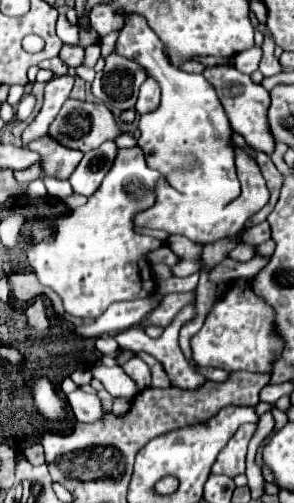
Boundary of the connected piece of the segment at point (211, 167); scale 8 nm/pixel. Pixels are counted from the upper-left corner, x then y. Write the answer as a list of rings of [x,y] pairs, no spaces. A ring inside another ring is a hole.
[[[126,17],[126,25],[116,41],[116,53],[142,65],[162,89],[160,107],[154,113],[142,115],[138,123],[138,145],[144,149],[148,165],[158,169],[180,193],[204,195],[222,205],[230,203],[240,193],[240,181],[230,147],[230,123],[212,85],[202,75],[190,75],[170,65],[162,53],[160,39],[146,25],[144,17]],[[196,155],[202,155],[206,163],[196,163]]]

